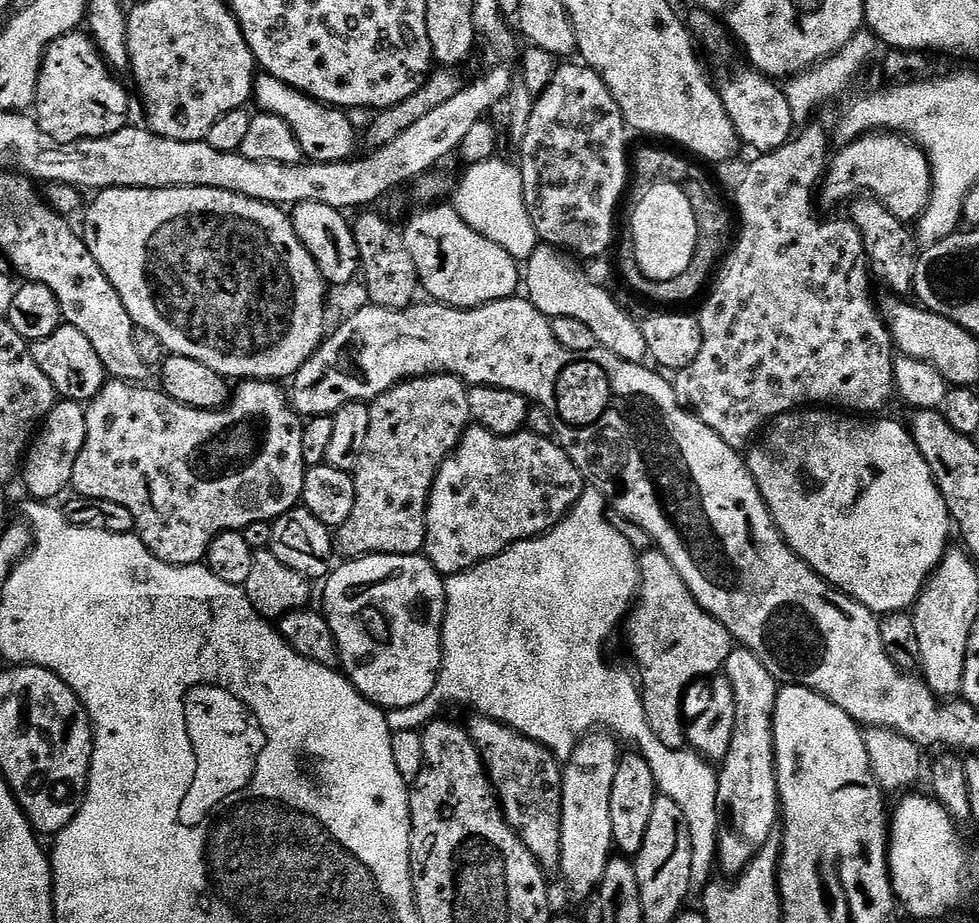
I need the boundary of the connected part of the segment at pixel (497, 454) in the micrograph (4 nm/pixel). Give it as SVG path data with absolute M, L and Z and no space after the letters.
M469 426L465 428L464 435L461 436L455 452L450 452L442 466L436 472L436 477L432 483L432 489L428 495L428 505L426 506L426 518L424 519L424 546L423 555L436 568L441 576L457 576L459 572L466 572L470 568L475 568L477 564L482 564L486 560L493 560L496 556L502 555L506 549L513 544L519 544L522 540L535 540L538 536L543 536L552 531L561 523L560 519L567 517L579 502L580 495L586 489L586 481L581 476L579 470L574 466L574 462L566 454L566 450L561 448L555 439L547 440L544 436L535 436L531 430L516 433L515 436L495 436L490 430L479 426Z

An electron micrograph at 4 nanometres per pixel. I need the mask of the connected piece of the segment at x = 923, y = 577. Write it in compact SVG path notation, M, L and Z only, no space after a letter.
M797 410L794 412L785 412L783 416L777 416L775 420L771 421L770 427L763 433L763 436L765 436L764 441L762 441L761 444L759 444L759 442L753 443L751 447L747 449L746 463L750 470L750 474L756 480L756 485L762 494L762 498L766 502L766 506L772 512L772 519L776 521L776 526L780 529L781 536L787 540L789 548L791 548L801 560L805 560L805 562L812 567L812 571L817 572L817 574L820 575L826 583L831 584L832 587L838 589L839 592L843 592L844 595L850 597L851 600L858 601L858 603L862 606L869 608L871 612L887 614L890 612L902 612L911 609L913 605L915 605L916 600L920 597L920 591L923 590L925 584L928 582L928 577L931 576L934 569L939 566L940 559L942 559L946 549L949 547L950 541L948 541L948 524L950 528L950 517L946 502L942 498L942 494L936 485L936 479L932 476L930 466L926 466L926 462L922 458L922 454L918 450L918 446L913 442L911 431L909 431L905 425L903 428L903 426L896 420L876 419L880 418L857 418L855 415L841 414L836 410Z

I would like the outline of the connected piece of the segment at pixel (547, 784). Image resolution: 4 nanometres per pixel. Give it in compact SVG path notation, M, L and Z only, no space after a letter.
M473 715L472 721L466 724L466 731L472 744L480 751L484 759L484 767L488 770L488 778L492 781L492 788L496 792L496 799L500 801L500 810L504 813L504 820L515 830L516 837L530 850L530 854L541 868L556 870L560 866L560 811L562 810L562 794L564 793L564 774L562 764L552 755L549 748L543 748L529 736L524 736L518 730L509 728L507 724L500 724L488 716Z

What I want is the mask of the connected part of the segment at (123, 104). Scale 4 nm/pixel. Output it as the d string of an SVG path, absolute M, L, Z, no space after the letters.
M83 31L58 37L40 61L34 115L42 131L53 141L67 142L109 136L126 127L128 92L111 74L99 48Z

